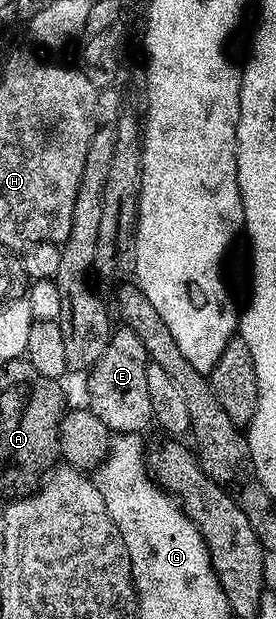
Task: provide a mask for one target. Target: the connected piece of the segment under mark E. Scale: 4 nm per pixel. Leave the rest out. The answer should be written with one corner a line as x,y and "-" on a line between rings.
119,326
112,331
105,346
105,354
89,369
91,376
92,414
115,434
139,434
142,428
152,427
155,415
153,402
149,402
149,386
145,383
145,374
149,357
141,338
132,328

